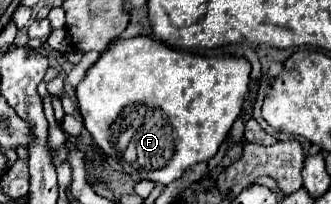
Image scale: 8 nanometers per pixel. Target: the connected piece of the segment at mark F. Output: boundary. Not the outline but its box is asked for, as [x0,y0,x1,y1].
[77,37,251,183]

